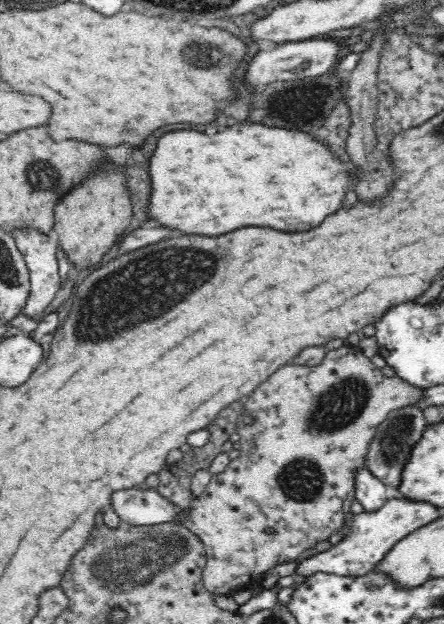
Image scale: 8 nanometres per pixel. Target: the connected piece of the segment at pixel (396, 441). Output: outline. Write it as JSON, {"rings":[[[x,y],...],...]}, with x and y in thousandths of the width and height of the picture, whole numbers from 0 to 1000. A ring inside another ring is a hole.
{"rings":[[[908,652],[883,657],[876,667],[851,683],[849,692],[831,715],[824,731],[824,748],[863,772],[867,780],[894,785],[903,776],[903,753],[912,750],[912,740],[921,737],[926,718],[944,708],[948,696],[964,684],[962,675],[953,667],[953,659],[939,652]]]}

